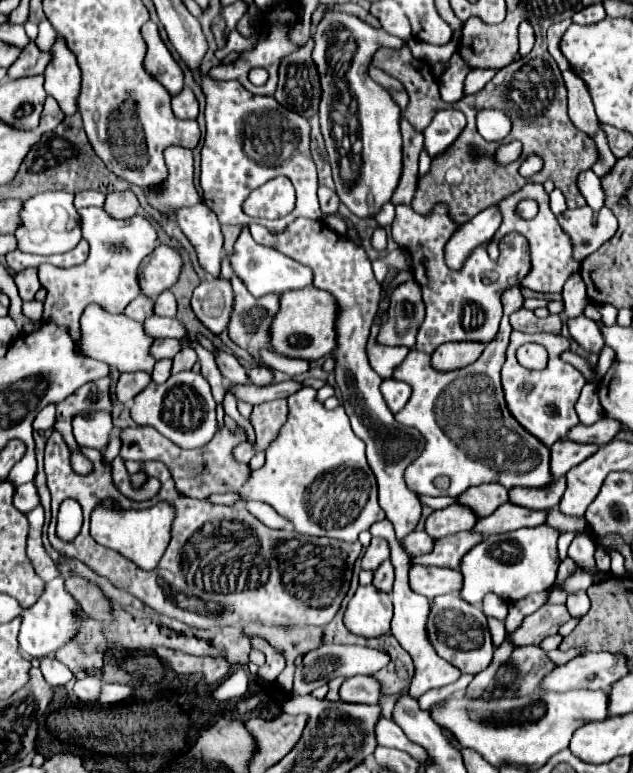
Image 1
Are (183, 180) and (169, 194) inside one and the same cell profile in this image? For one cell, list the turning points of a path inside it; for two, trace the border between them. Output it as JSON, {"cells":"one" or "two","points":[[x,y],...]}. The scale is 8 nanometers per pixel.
{"cells":"one","points":[[183,194]]}

